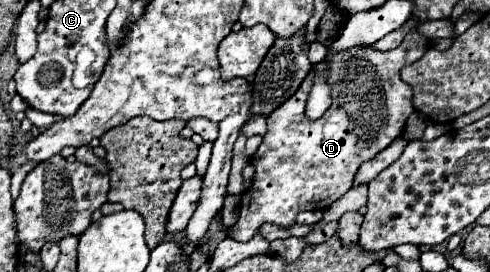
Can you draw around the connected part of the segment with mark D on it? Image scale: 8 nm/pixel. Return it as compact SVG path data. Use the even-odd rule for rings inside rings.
M415 30L415 32L409 32L403 38L403 42L393 50L383 52L383 50L375 50L373 46L363 46L363 48L349 48L341 54L331 54L329 86L331 86L333 104L317 122L305 118L305 102L313 86L313 70L311 70L309 78L305 78L305 82L299 86L293 98L289 98L289 102L285 102L283 106L273 110L273 114L267 116L267 134L257 154L253 154L251 158L251 164L255 168L253 182L251 182L251 188L245 190L241 196L239 220L231 228L231 238L239 242L247 242L255 236L257 228L263 222L271 222L281 228L291 228L295 224L295 216L301 210L325 210L337 198L341 198L353 186L353 178L359 166L375 158L403 132L405 122L415 108L411 104L411 96L413 96L411 86L407 86L399 78L399 70L407 64L417 62L425 54L427 46L429 46L427 38Z

